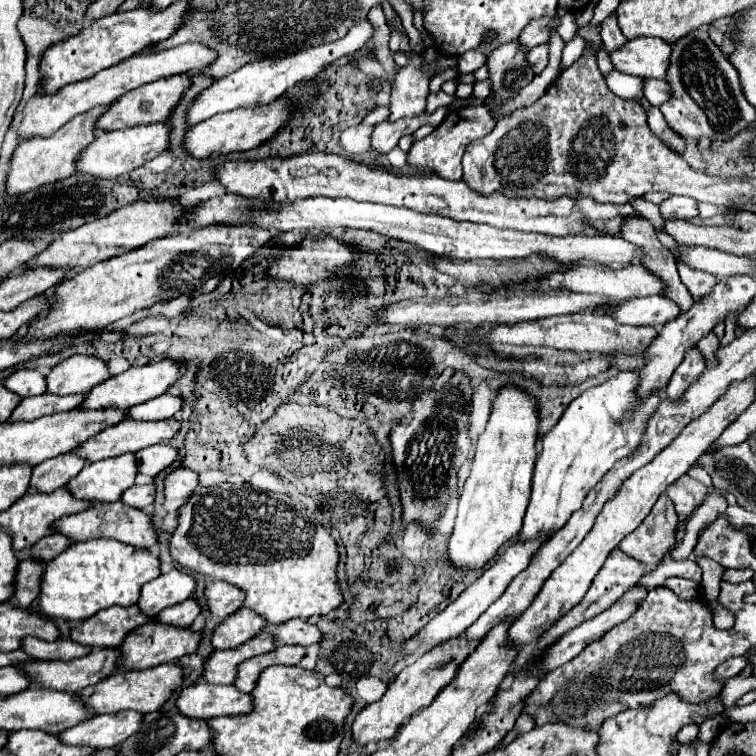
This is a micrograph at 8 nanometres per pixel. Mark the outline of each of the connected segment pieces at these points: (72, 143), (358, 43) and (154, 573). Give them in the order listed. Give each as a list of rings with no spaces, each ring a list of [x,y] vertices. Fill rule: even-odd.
[[[96,106],[84,114],[74,116],[70,122],[66,122],[60,130],[56,130],[52,136],[48,138],[30,138],[24,140],[12,154],[10,162],[8,162],[8,194],[18,196],[24,194],[28,190],[34,190],[36,186],[42,184],[52,184],[60,178],[68,178],[72,174],[76,174],[76,160],[80,156],[80,152],[92,144],[92,140],[96,138],[96,120],[108,110],[108,106]]]
[[[362,20],[362,22],[354,24],[344,38],[338,38],[334,42],[324,42],[320,46],[312,46],[312,48],[300,50],[300,52],[284,56],[284,58],[264,58],[264,60],[250,62],[250,64],[242,66],[240,70],[232,72],[230,76],[216,80],[210,88],[206,88],[196,98],[192,108],[188,110],[188,124],[194,126],[194,124],[198,124],[206,118],[212,118],[214,114],[220,114],[220,112],[230,112],[230,110],[236,110],[236,108],[248,108],[248,106],[256,106],[260,102],[274,102],[282,94],[290,92],[296,84],[308,82],[308,78],[316,78],[332,62],[356,54],[372,36],[374,36],[372,22]]]
[[[90,538],[86,542],[76,542],[70,546],[68,552],[56,556],[52,562],[48,562],[44,572],[44,582],[40,590],[40,602],[38,608],[46,618],[62,618],[62,620],[86,620],[94,616],[102,608],[110,608],[114,604],[118,606],[132,606],[140,598],[140,590],[146,582],[160,576],[160,560],[156,554],[152,554],[146,548],[134,548],[130,544],[118,542],[114,538]]]

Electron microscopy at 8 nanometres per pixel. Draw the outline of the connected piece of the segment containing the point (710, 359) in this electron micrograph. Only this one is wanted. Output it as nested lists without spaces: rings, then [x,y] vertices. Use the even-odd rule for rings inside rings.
[[[711,331],[698,342],[698,349],[702,352],[706,360],[706,368],[712,368],[712,366],[716,366],[718,363],[714,351],[718,349],[719,345],[720,341],[713,331]]]

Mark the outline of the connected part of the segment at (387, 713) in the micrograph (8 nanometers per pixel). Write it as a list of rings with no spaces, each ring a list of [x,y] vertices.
[[[462,634],[462,636],[456,636],[456,638],[450,638],[450,640],[442,642],[440,646],[434,646],[424,656],[420,656],[416,662],[406,666],[400,674],[396,674],[396,678],[390,682],[390,686],[388,686],[388,690],[382,698],[374,704],[368,704],[356,716],[354,726],[352,726],[354,740],[360,746],[366,746],[370,742],[382,742],[382,740],[394,738],[398,734],[400,726],[412,714],[428,708],[432,704],[432,700],[440,694],[440,690],[446,688],[456,678],[456,672],[458,672],[460,664],[476,650],[476,646],[478,646],[476,640],[468,640]]]

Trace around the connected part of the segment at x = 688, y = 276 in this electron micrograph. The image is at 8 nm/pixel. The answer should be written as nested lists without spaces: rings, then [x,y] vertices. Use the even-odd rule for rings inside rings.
[[[676,254],[675,257],[678,272],[680,272],[680,278],[682,278],[682,284],[688,288],[688,292],[690,292],[692,298],[694,298],[694,302],[698,302],[702,296],[706,296],[706,294],[710,292],[710,288],[712,288],[718,280],[716,280],[712,274],[706,274],[706,272],[702,272],[702,270],[698,272],[698,270],[694,270],[694,268],[683,264]]]

